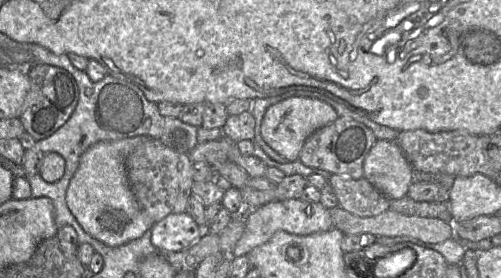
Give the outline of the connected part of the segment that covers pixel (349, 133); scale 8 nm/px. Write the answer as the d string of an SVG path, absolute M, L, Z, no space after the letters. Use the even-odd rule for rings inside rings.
M338 117L335 122L313 132L305 141L299 161L305 166L324 170L354 180L363 177L363 163L366 155L377 141L371 129L357 121Z

